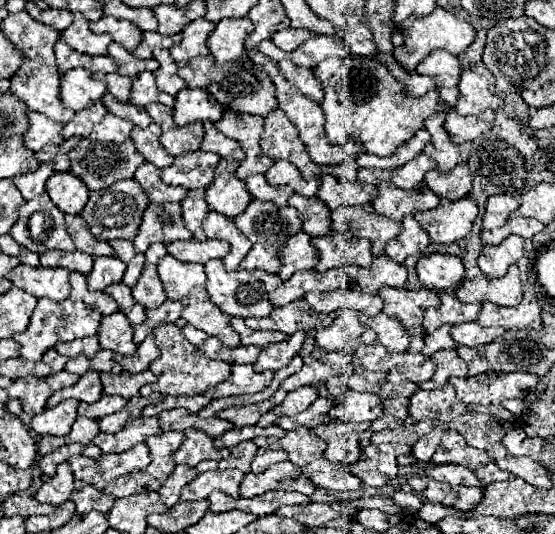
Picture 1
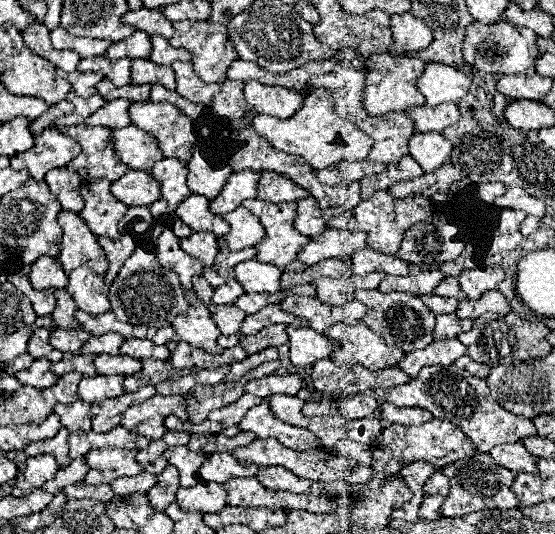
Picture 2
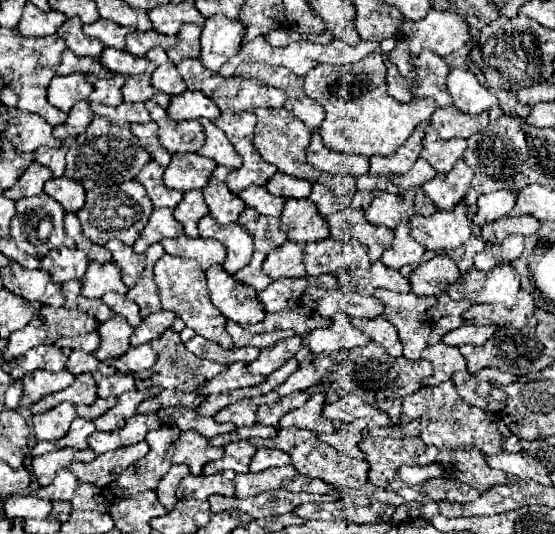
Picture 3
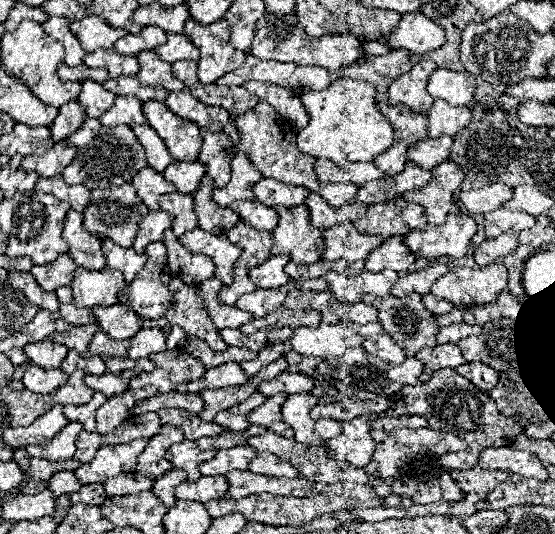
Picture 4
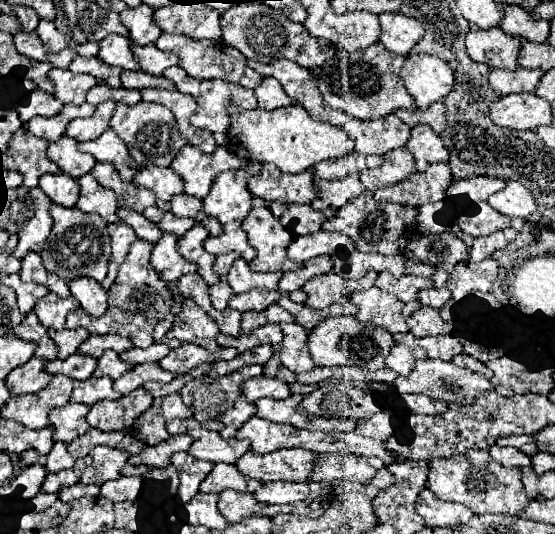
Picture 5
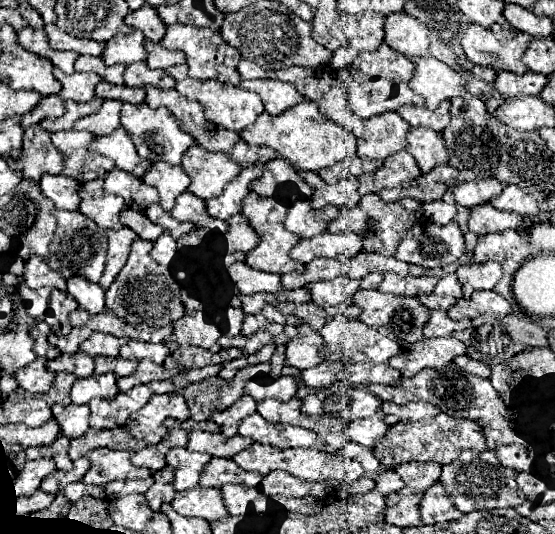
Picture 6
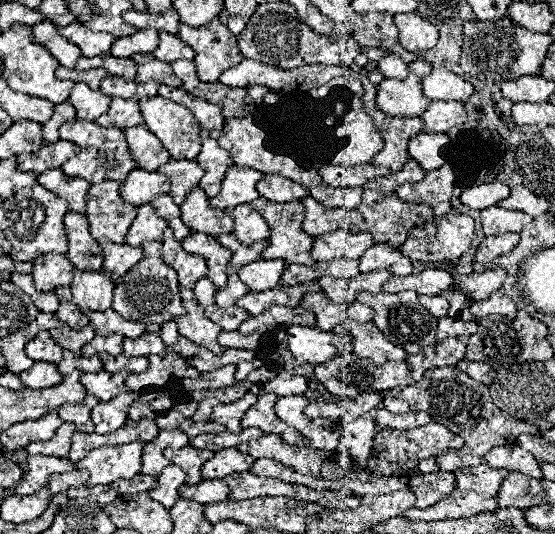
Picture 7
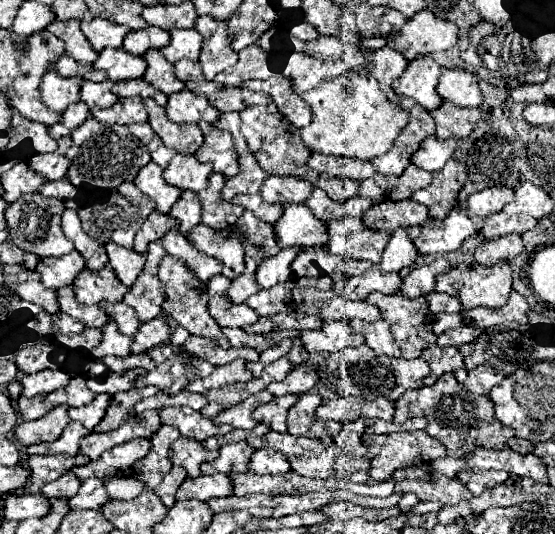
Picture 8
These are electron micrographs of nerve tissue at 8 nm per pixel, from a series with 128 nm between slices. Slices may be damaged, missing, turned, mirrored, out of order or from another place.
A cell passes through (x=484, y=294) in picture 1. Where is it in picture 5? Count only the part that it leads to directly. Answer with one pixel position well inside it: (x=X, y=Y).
(x=465, y=277)

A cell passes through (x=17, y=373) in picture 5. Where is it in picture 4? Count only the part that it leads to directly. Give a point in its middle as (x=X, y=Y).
(x=39, y=381)

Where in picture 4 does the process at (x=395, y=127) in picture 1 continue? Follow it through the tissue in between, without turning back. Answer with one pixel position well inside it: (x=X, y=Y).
(x=346, y=126)

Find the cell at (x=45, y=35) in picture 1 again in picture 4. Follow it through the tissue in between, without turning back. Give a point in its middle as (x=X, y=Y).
(x=7, y=94)

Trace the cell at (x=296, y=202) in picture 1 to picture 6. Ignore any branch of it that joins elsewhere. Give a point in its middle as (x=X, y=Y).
(x=267, y=216)

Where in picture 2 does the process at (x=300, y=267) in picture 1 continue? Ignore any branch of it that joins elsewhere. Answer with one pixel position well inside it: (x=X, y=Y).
(x=257, y=278)

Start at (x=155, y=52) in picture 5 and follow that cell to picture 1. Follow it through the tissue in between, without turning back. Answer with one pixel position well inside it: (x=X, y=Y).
(x=194, y=43)

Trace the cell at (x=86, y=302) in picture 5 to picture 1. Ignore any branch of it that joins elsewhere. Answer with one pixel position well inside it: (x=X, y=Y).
(x=108, y=270)

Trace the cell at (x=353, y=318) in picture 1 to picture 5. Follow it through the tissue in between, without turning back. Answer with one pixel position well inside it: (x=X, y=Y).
(x=295, y=356)

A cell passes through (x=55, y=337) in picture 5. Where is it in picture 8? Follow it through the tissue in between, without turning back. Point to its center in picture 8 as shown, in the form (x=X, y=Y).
(x=88, y=340)

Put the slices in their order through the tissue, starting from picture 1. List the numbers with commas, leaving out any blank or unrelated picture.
1, 3, 8, 4, 7, 2, 6, 5

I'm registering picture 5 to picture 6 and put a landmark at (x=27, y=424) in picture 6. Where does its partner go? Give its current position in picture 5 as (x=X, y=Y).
(x=27, y=424)

